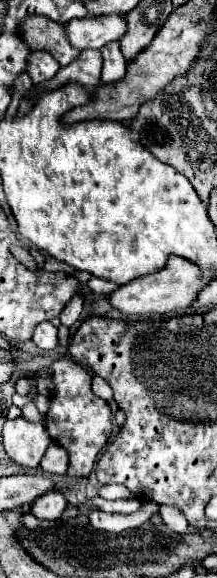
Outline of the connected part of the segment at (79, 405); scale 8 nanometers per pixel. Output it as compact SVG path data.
M61 358L53 362L51 368L53 368L55 394L51 400L51 410L45 416L47 432L57 444L61 444L67 450L69 464L66 474L88 477L112 432L111 406L93 394L91 376L81 364L69 358Z

